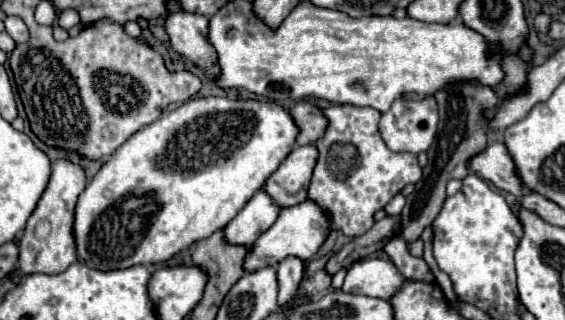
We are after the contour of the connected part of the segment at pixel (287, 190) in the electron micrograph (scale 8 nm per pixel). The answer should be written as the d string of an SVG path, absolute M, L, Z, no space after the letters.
M294 146L288 158L268 178L264 190L280 208L300 204L308 198L308 186L318 160L318 150L310 146Z

